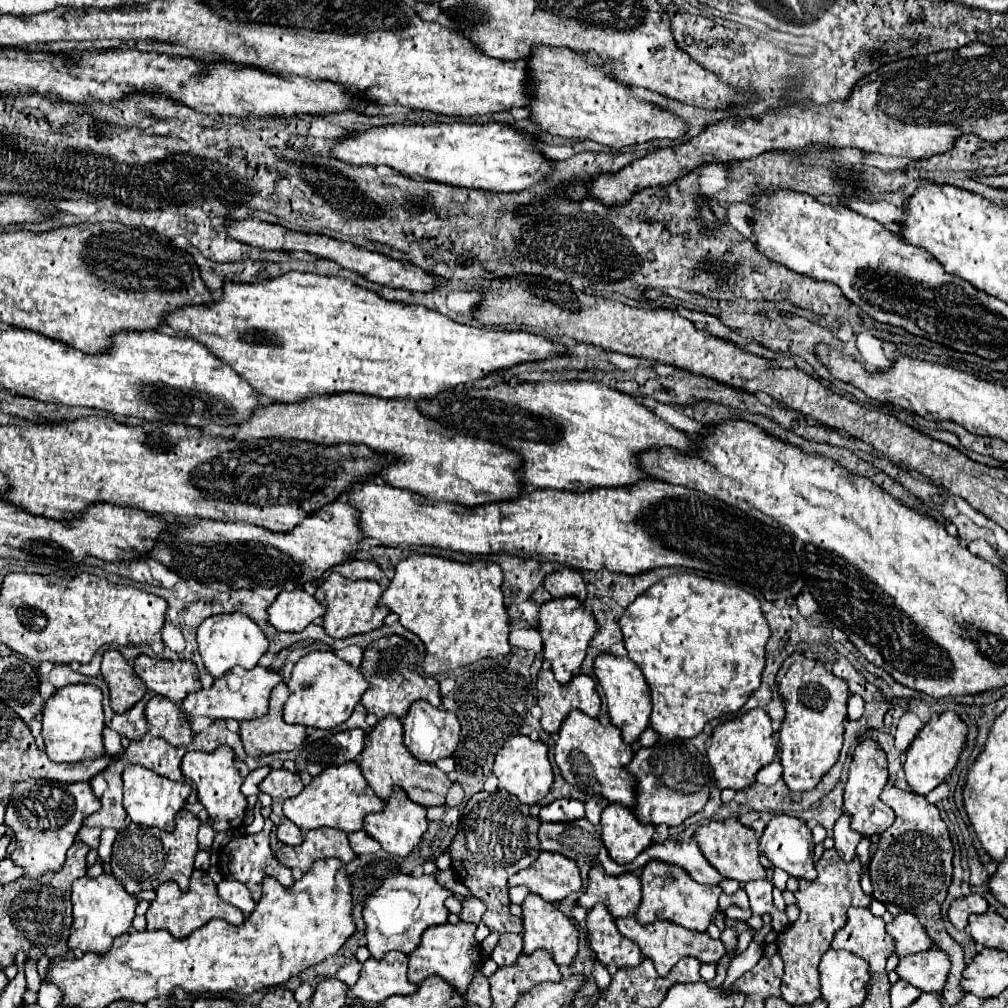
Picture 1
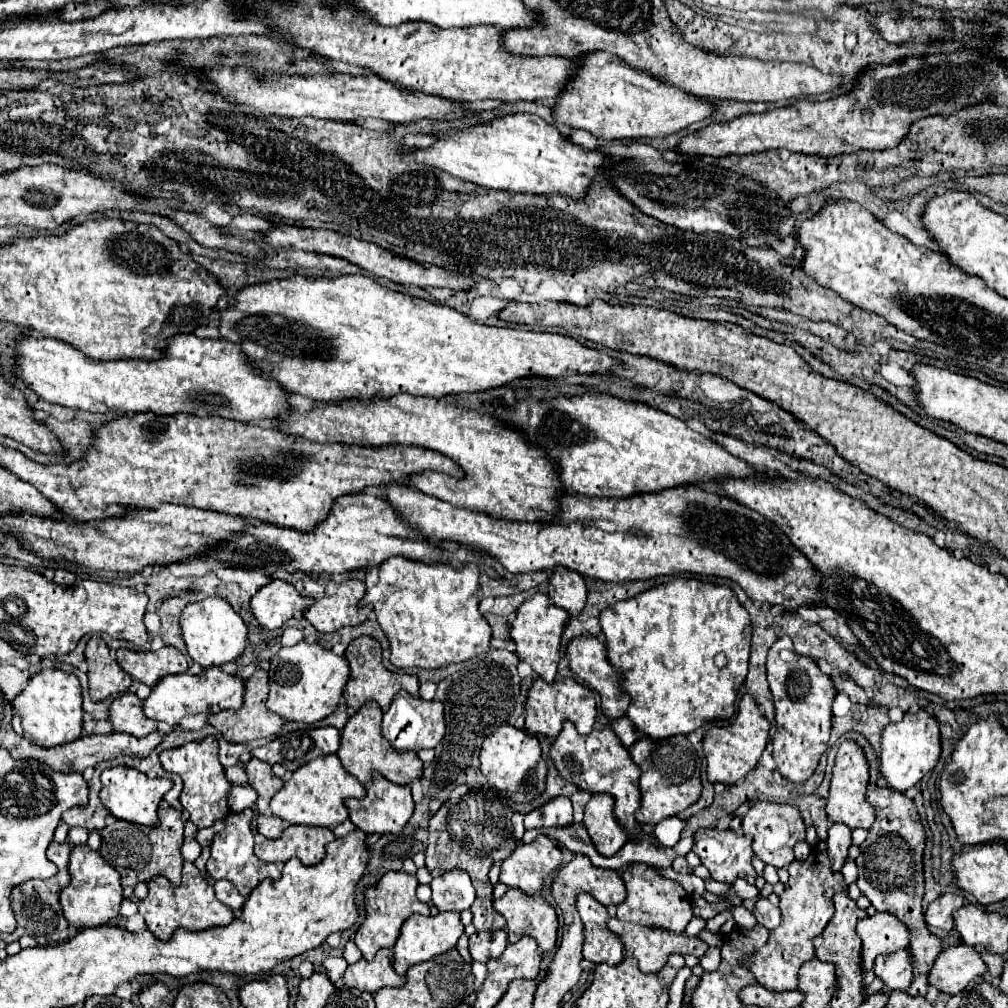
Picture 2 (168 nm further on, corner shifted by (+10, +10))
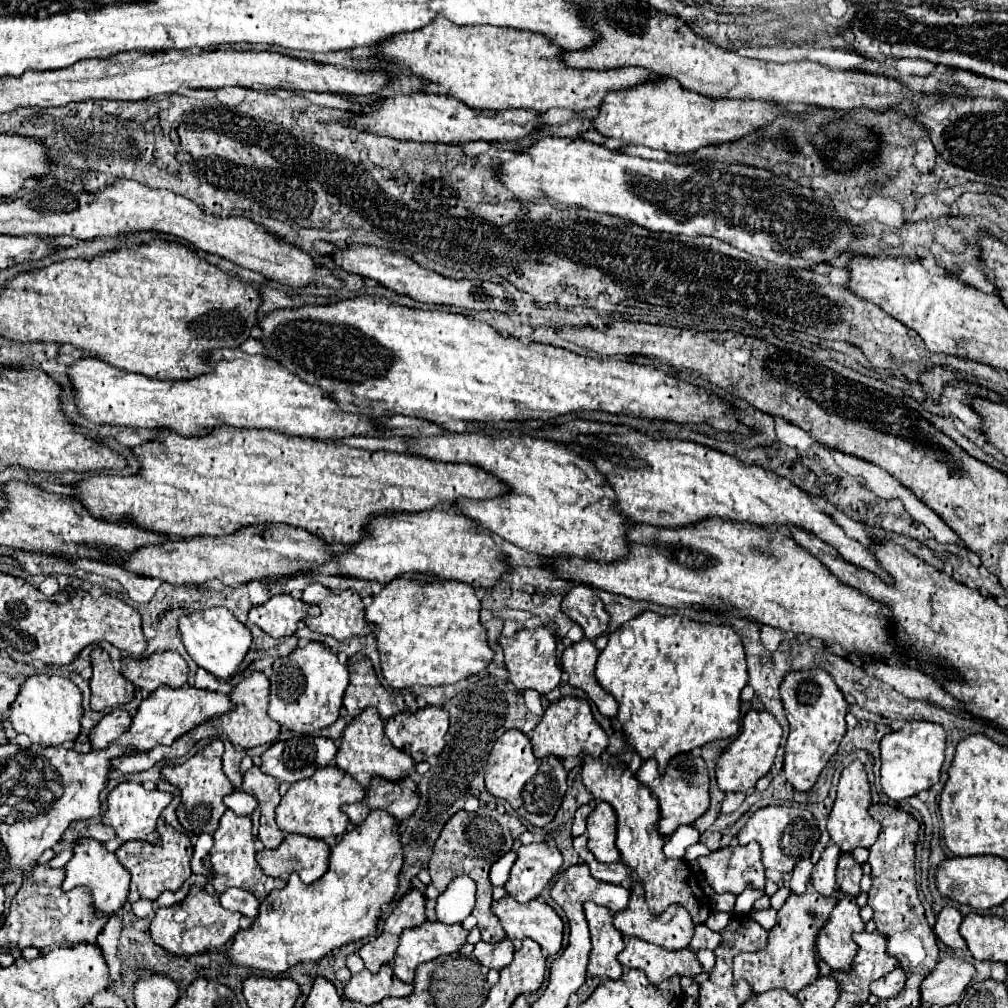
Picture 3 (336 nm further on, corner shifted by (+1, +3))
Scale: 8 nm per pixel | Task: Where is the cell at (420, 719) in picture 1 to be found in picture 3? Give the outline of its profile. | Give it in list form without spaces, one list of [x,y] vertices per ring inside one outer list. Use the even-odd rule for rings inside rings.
[[[425,706],[417,712],[403,710],[385,722],[387,738],[395,748],[411,754],[415,762],[441,754],[447,730],[449,714],[437,706]]]

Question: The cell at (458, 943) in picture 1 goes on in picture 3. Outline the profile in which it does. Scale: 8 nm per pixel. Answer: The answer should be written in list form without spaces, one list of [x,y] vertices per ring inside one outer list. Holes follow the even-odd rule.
[[[425,922],[421,926],[403,930],[401,938],[399,938],[399,948],[397,948],[395,958],[393,958],[395,976],[401,982],[413,982],[417,966],[421,966],[425,962],[431,962],[431,960],[435,960],[439,956],[447,956],[447,954],[459,952],[461,946],[467,942],[467,934],[469,932],[461,924],[443,924],[443,922]]]

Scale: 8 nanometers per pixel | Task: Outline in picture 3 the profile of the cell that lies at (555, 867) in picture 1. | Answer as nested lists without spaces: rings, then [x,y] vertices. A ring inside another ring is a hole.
[[[541,842],[519,846],[511,876],[505,882],[505,890],[517,902],[531,902],[559,874],[561,866],[561,852],[555,844]]]

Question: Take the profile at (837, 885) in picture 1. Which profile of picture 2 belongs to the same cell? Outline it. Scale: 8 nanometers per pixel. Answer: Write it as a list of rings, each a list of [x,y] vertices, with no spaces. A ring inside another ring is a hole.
[[[812,849],[806,861],[792,861],[792,865],[788,865],[788,873],[790,879],[786,881],[786,889],[780,895],[778,903],[782,911],[782,923],[780,927],[770,931],[766,945],[746,959],[746,967],[754,973],[756,981],[770,991],[796,989],[798,969],[802,967],[802,963],[814,957],[812,939],[824,931],[824,927],[834,915],[832,897],[848,889],[842,873],[834,873],[830,869],[826,853],[820,853],[818,849]]]

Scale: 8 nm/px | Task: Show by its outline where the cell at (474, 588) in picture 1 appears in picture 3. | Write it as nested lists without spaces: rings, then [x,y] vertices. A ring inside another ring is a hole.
[[[425,574],[399,576],[397,580],[383,586],[379,594],[373,596],[373,602],[365,608],[367,622],[379,626],[377,646],[381,654],[381,670],[387,682],[393,688],[409,688],[415,684],[421,686],[443,686],[455,684],[471,674],[483,672],[493,660],[493,650],[487,642],[487,630],[479,622],[481,600],[475,596],[475,588],[457,582],[457,580],[425,580]]]

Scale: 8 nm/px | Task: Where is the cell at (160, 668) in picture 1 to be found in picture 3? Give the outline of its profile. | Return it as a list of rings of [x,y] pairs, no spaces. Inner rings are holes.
[[[161,652],[143,658],[125,656],[121,660],[121,672],[137,688],[147,692],[153,692],[163,684],[179,688],[189,680],[189,666],[177,652]]]

